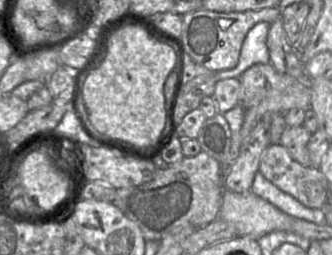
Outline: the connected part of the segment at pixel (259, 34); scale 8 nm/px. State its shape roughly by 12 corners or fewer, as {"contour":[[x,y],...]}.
{"contour":[[269,23],[248,31],[238,64],[216,72],[217,81],[239,78],[254,64],[270,64]]}

